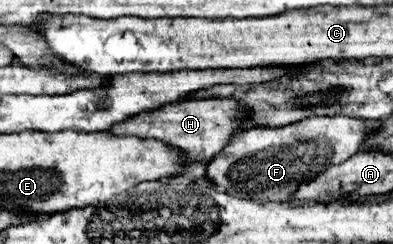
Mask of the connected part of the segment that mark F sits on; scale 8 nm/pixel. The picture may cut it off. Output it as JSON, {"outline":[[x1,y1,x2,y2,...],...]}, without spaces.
{"outline":[[349,116,309,118,281,128,243,128,231,136,223,152,207,164,207,180,233,196,251,198,255,202,285,200,303,180,311,180,329,166,353,156,369,134,371,126]]}

